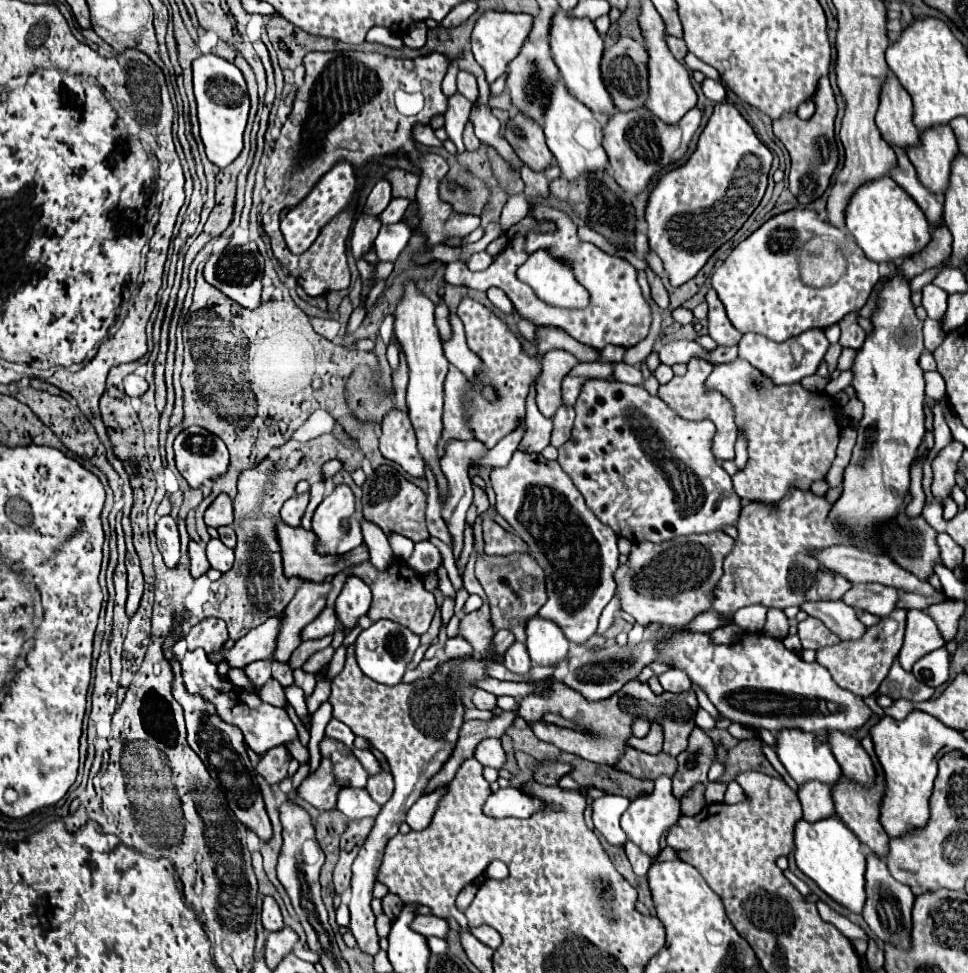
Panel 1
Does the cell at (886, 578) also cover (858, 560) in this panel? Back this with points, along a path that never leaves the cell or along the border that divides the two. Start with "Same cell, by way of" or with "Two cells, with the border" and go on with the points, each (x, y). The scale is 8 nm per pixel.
Same cell, by way of (872, 570)

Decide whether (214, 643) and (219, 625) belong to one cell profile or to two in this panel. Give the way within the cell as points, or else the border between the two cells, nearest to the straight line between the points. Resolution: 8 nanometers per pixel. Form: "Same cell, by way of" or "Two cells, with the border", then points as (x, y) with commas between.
Same cell, by way of (214, 634)

